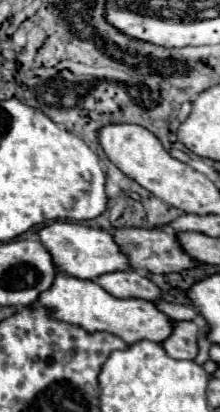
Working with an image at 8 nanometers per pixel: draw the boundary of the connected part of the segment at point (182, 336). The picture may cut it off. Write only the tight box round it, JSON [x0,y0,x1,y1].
[160,321,196,359]

